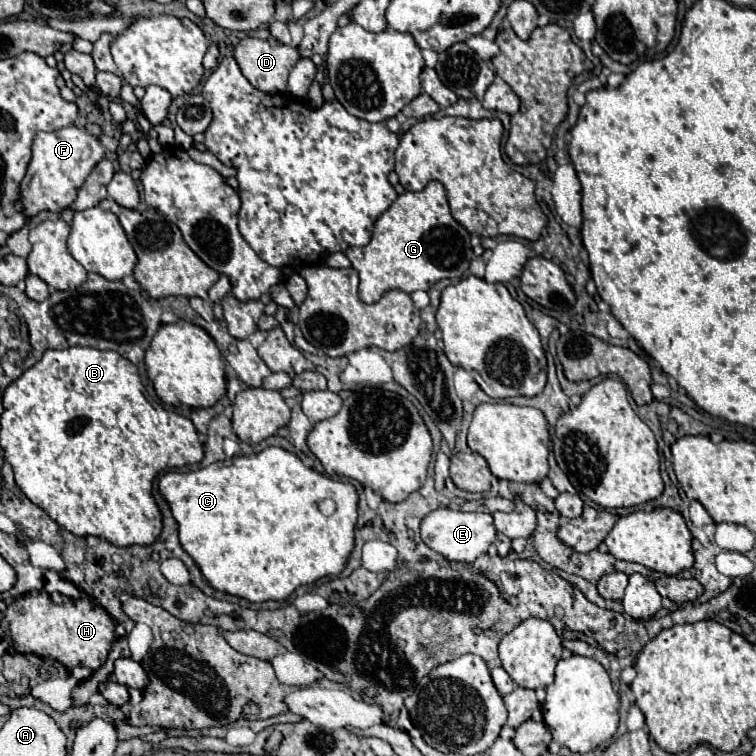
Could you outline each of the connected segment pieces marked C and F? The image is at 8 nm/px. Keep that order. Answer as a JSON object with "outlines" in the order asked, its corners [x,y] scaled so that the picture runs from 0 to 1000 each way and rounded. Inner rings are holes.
{"outlines":[[[[368,590],[333,603],[310,603],[262,622],[220,624],[209,638],[209,648],[235,690],[238,722],[254,735],[278,775],[328,796],[370,796],[394,775],[415,772],[429,762],[447,762],[458,751],[458,741],[468,725],[468,696],[474,685],[474,653],[468,643],[402,616],[392,601]],[[429,659],[444,664],[439,683],[421,677],[421,664]]],[[[87,167],[69,175],[50,175],[42,190],[42,212],[37,217],[37,228],[32,233],[29,249],[29,275],[37,286],[48,286],[58,278],[82,280],[87,278],[103,257],[103,249],[111,243],[114,233],[127,222],[132,212],[138,212],[140,196],[132,183],[119,177],[114,169]]]]}

